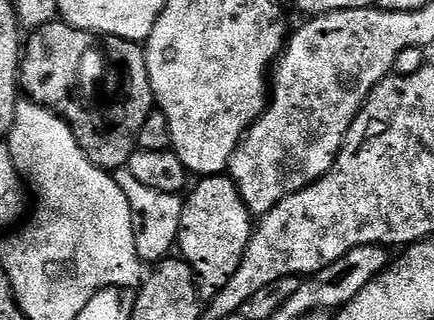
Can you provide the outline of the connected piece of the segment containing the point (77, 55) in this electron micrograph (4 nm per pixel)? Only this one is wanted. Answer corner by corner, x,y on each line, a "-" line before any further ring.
55,22
27,37
20,61
20,87
27,99
67,120
80,149
99,168
120,170
138,151
140,131
154,111
144,48
137,41
97,36

